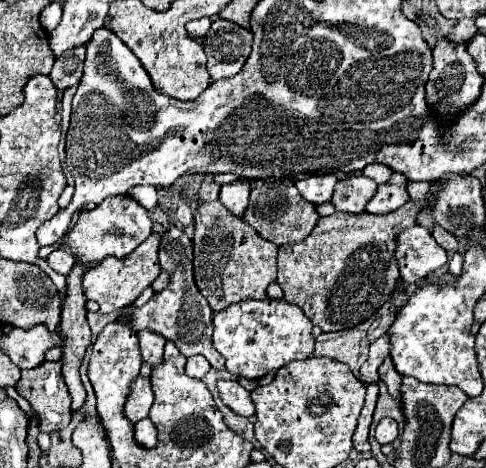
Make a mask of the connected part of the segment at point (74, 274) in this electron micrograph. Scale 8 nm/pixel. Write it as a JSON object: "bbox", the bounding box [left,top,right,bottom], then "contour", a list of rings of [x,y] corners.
{"bbox":[58,264,94,410],"contour":[[[74,264],[74,268],[70,270],[70,274],[66,276],[66,282],[68,282],[68,288],[66,288],[66,298],[64,298],[64,308],[62,308],[62,322],[58,326],[64,342],[62,342],[62,376],[64,376],[64,382],[70,390],[70,396],[72,396],[72,410],[80,410],[84,400],[86,400],[86,392],[84,392],[84,386],[80,382],[80,364],[82,364],[82,358],[84,358],[84,352],[86,348],[90,346],[90,326],[86,322],[86,294],[84,294],[84,288],[82,288],[82,276],[86,270],[94,268],[94,264]]]}

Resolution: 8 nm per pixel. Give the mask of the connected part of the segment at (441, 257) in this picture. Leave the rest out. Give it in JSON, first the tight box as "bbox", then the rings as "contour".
{"bbox":[396,226,448,284],"contour":[[[412,226],[396,236],[396,262],[400,268],[400,280],[406,284],[422,280],[426,274],[448,262],[448,254],[440,248],[430,230]]]}

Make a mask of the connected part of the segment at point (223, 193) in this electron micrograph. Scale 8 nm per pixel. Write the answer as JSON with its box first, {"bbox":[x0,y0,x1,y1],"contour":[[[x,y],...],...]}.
{"bbox":[220,180,250,216],"contour":[[[238,180],[232,184],[224,184],[220,190],[220,202],[234,214],[242,216],[246,206],[248,206],[248,196],[250,196],[250,182],[248,180]]]}

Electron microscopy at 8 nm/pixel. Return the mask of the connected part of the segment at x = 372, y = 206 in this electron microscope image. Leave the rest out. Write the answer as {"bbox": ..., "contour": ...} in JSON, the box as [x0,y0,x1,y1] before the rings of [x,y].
{"bbox":[366,172,408,214],"contour":[[[396,172],[396,174],[392,174],[392,178],[386,184],[378,186],[376,194],[366,204],[366,212],[370,212],[370,214],[388,214],[388,212],[398,210],[406,202],[408,202],[406,176]]]}

